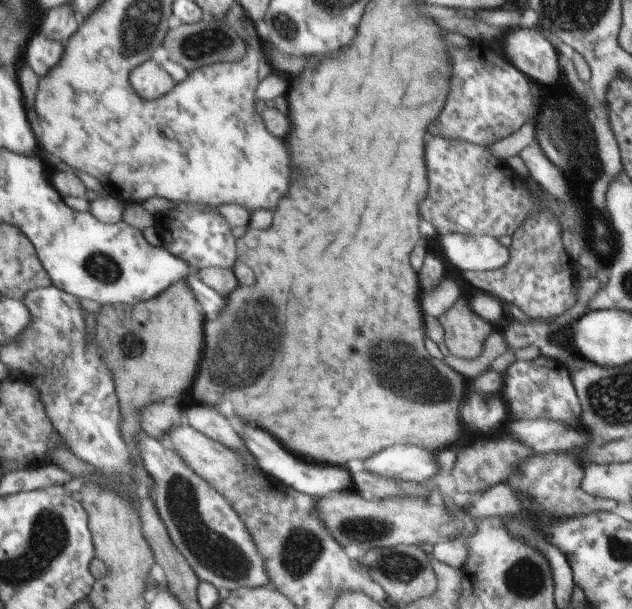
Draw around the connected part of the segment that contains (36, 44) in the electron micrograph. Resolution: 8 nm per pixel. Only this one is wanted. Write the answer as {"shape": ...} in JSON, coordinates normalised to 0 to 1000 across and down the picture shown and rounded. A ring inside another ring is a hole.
{"shape":[[[59,53],[49,62],[44,76],[41,89],[44,105],[49,105],[65,125],[71,125],[81,112],[87,112],[97,102],[100,82],[103,82],[103,72]]]}

